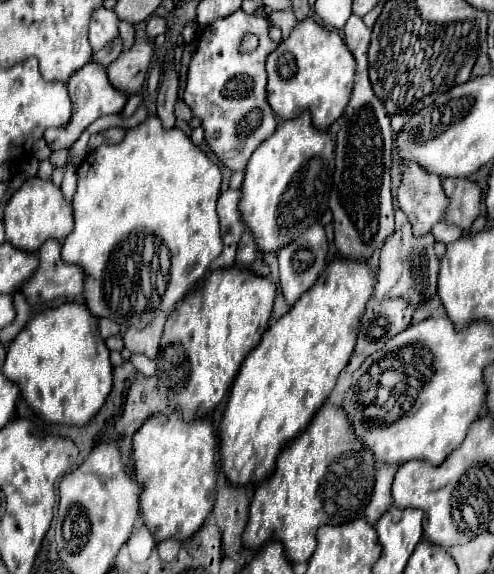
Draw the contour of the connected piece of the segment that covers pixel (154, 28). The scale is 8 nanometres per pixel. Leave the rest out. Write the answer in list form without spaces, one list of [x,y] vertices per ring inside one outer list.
[[[152,16],[152,18],[148,20],[146,32],[148,32],[150,38],[156,38],[158,34],[164,34],[164,32],[166,32],[166,20],[160,18],[160,16]]]

